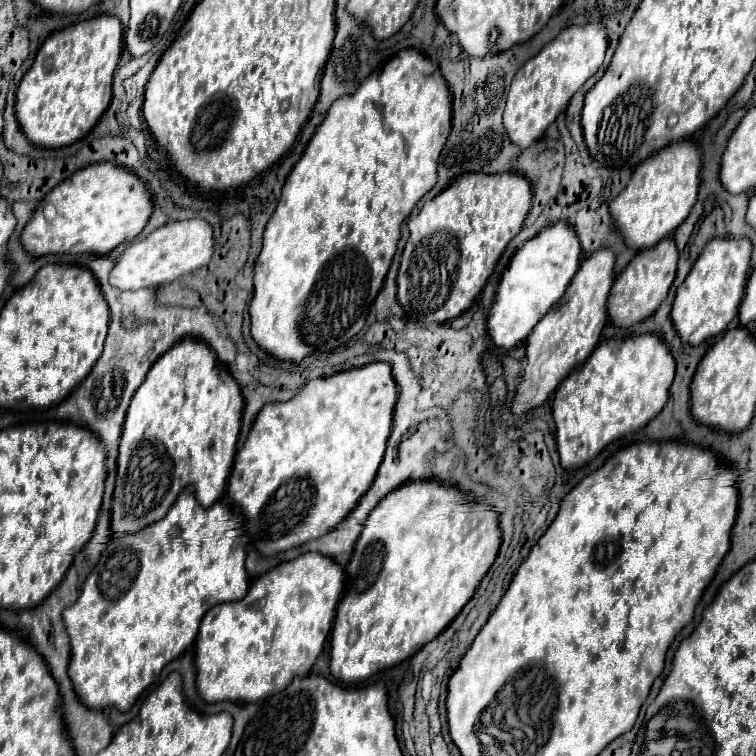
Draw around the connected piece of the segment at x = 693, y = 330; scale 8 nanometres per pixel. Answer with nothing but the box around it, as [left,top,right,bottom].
[670,238,752,346]

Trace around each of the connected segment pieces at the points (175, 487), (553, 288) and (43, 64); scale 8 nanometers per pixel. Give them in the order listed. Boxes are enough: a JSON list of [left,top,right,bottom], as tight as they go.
[[112,338,244,534],[488,222,582,348],[16,16,122,148]]

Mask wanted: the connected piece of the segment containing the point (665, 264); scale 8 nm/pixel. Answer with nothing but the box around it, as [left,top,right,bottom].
[608,238,678,328]

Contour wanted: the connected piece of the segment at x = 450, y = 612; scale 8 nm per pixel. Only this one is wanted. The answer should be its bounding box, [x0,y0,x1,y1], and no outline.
[330,480,500,682]

